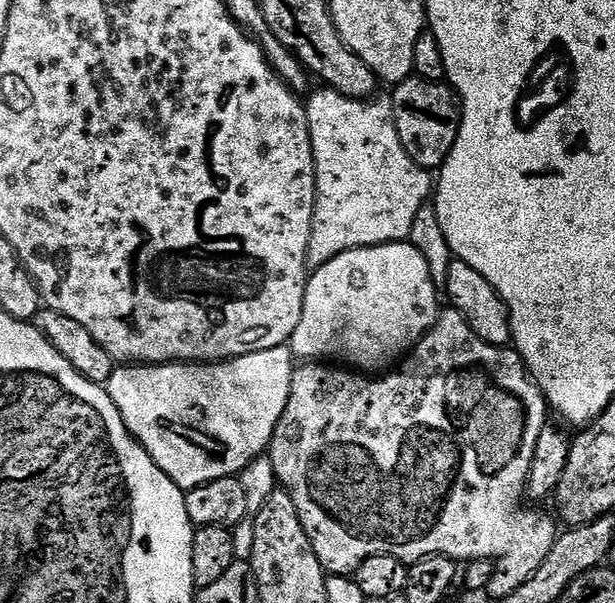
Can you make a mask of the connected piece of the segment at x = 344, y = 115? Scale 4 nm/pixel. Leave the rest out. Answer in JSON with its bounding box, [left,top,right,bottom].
[305,88,432,269]

